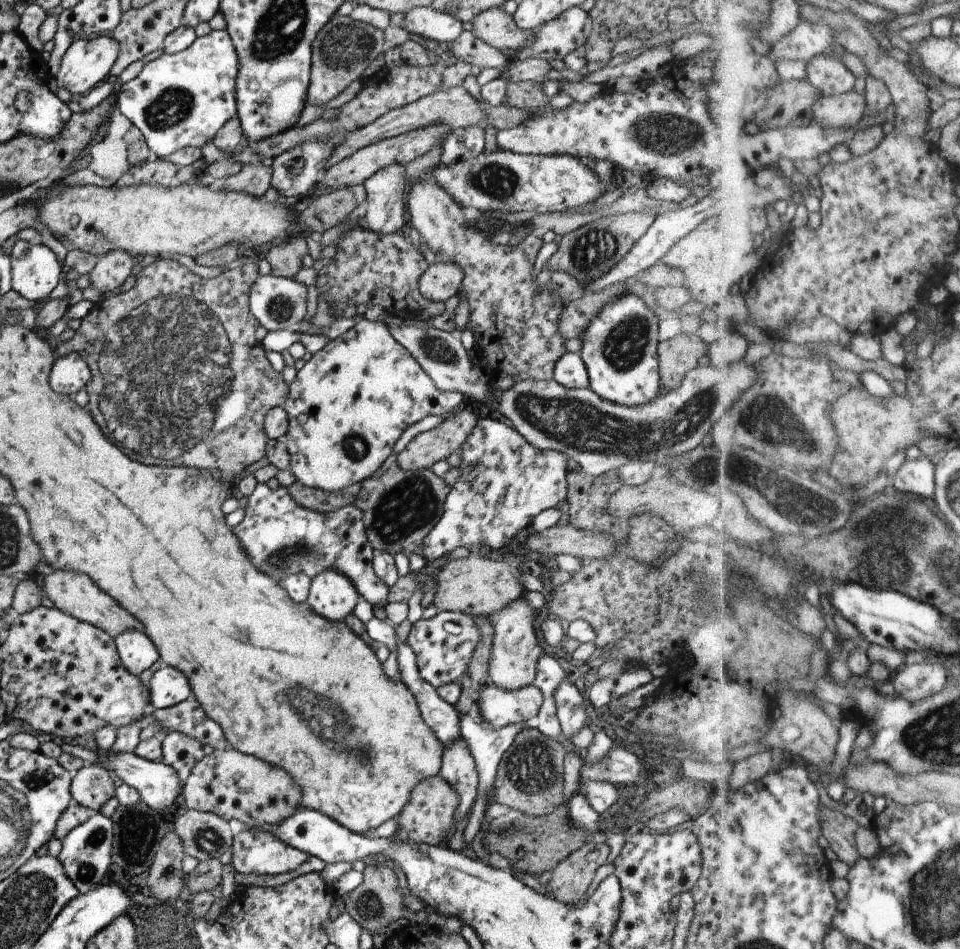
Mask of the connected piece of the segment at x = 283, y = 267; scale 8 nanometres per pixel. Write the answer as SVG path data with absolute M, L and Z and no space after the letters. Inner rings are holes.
M294 235L276 244L265 255L270 263L272 274L280 277L293 277L301 267L302 256L308 254L304 235Z

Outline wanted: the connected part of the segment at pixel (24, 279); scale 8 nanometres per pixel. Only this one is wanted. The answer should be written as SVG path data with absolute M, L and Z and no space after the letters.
M17 239L11 253L11 285L12 289L19 292L24 298L33 303L44 303L49 298L50 292L61 281L62 262L56 254L43 243L31 244L28 241Z

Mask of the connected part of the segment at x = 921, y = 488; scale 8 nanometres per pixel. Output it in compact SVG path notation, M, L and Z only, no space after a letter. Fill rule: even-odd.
M929 459L906 460L898 470L893 485L902 492L910 492L922 499L935 498L937 464Z

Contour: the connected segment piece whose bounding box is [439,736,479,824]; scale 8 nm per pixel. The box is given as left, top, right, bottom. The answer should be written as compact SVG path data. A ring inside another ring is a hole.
M460 736L443 750L441 777L459 794L455 814L458 824L468 816L478 794L479 774L477 764L466 741Z

